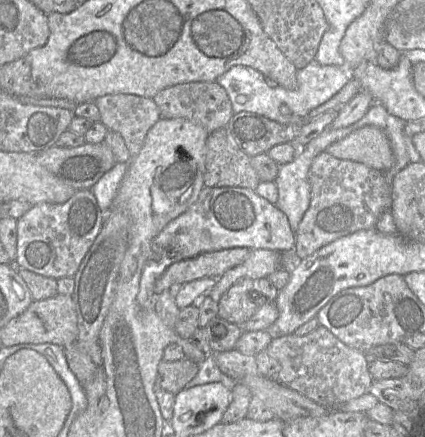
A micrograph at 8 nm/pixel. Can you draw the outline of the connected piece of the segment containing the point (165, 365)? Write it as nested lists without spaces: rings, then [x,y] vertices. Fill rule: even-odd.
[[[187,357],[177,361],[161,360],[157,369],[157,385],[173,394],[185,388],[197,374],[200,363]]]

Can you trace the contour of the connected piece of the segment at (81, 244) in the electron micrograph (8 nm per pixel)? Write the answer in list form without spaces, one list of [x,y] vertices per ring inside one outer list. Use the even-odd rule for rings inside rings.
[[[80,189],[65,203],[33,205],[17,219],[16,268],[58,279],[73,277],[99,234],[105,214],[91,189]]]

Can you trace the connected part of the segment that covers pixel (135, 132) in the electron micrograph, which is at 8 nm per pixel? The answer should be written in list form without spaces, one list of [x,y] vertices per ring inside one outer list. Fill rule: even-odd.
[[[134,94],[104,95],[95,100],[100,112],[100,122],[107,129],[119,133],[129,150],[130,160],[140,152],[150,128],[161,118],[159,109],[152,98]]]

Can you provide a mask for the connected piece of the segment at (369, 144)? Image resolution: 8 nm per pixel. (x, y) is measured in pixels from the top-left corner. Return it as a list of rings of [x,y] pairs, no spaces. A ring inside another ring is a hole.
[[[376,126],[353,131],[327,148],[336,158],[363,163],[387,172],[395,164],[395,157],[386,133]]]

